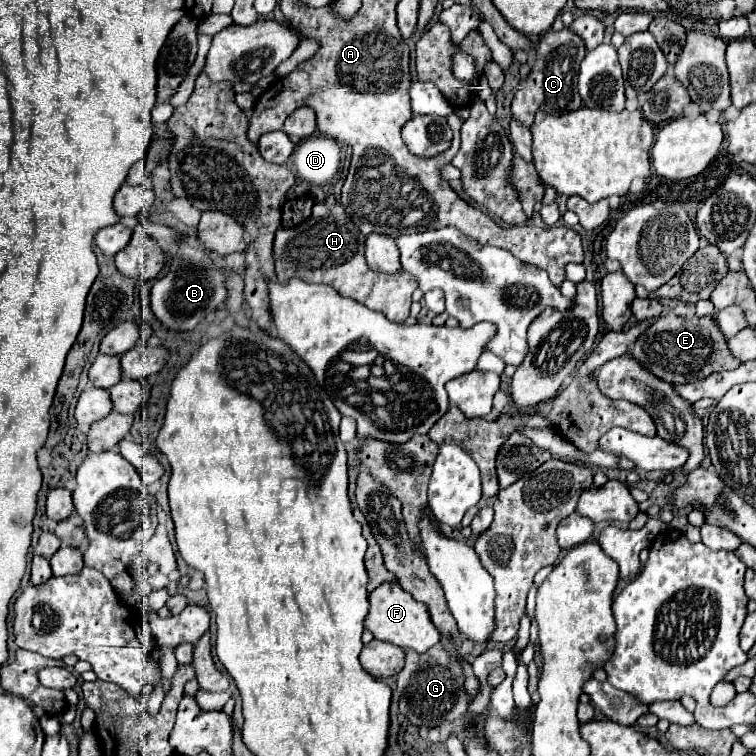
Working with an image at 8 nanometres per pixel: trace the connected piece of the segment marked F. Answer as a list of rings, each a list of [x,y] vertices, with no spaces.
[[[383,583],[375,591],[371,591],[369,605],[371,607],[369,607],[369,615],[365,617],[365,627],[377,639],[399,645],[403,651],[417,651],[417,653],[425,653],[439,643],[441,635],[429,617],[429,609],[417,603],[405,589],[393,583]]]

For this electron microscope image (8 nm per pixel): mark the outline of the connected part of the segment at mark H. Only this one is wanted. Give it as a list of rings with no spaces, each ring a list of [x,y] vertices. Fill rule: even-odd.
[[[327,215],[321,219],[309,219],[309,227],[281,227],[277,229],[273,243],[277,281],[285,285],[285,281],[299,277],[309,283],[325,283],[337,289],[341,295],[351,297],[367,305],[369,309],[383,313],[389,321],[405,321],[410,314],[411,295],[417,289],[415,277],[405,271],[397,275],[371,271],[363,257],[363,249],[365,237],[359,227],[349,221],[349,217]]]

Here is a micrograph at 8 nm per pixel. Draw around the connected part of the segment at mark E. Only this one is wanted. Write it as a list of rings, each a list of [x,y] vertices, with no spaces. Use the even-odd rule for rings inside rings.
[[[673,313],[659,317],[645,333],[641,333],[641,337],[629,349],[629,355],[641,361],[649,373],[669,383],[697,381],[715,371],[735,369],[739,365],[739,361],[729,353],[727,341],[711,317],[677,317]]]

